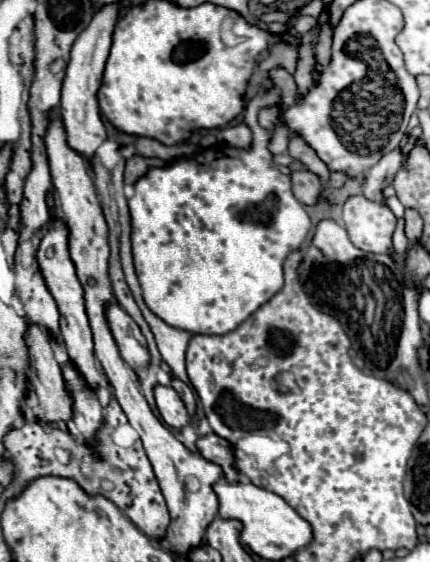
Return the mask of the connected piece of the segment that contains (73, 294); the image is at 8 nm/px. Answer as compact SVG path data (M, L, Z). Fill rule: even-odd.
M57 217L51 219L51 227L41 237L37 261L39 261L41 275L45 277L45 285L51 291L51 295L55 297L59 313L61 313L61 333L63 333L63 339L65 339L65 347L69 351L69 359L77 365L77 369L85 377L87 385L91 389L97 389L103 375L101 375L101 367L97 365L97 359L95 359L95 353L93 353L93 335L91 335L87 313L85 313L83 287L81 287L81 283L75 275L73 261L69 257L69 231L67 231L67 227L61 219L57 219ZM49 247L53 247L53 253L49 253Z

